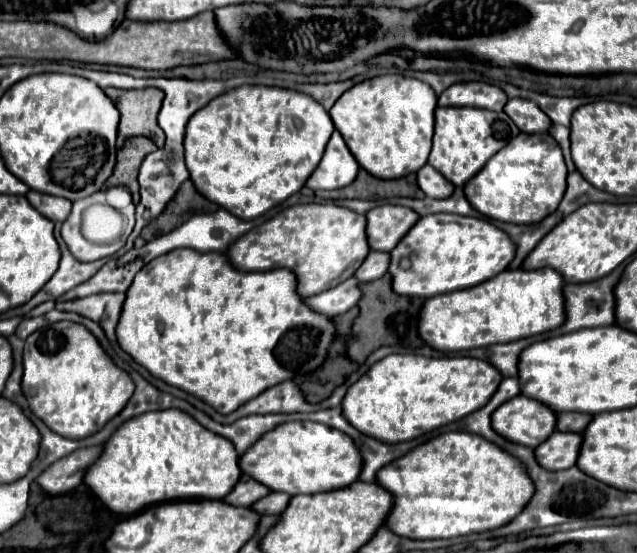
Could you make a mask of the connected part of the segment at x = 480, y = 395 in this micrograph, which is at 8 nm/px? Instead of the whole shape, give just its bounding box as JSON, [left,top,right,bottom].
[341,355,501,443]

